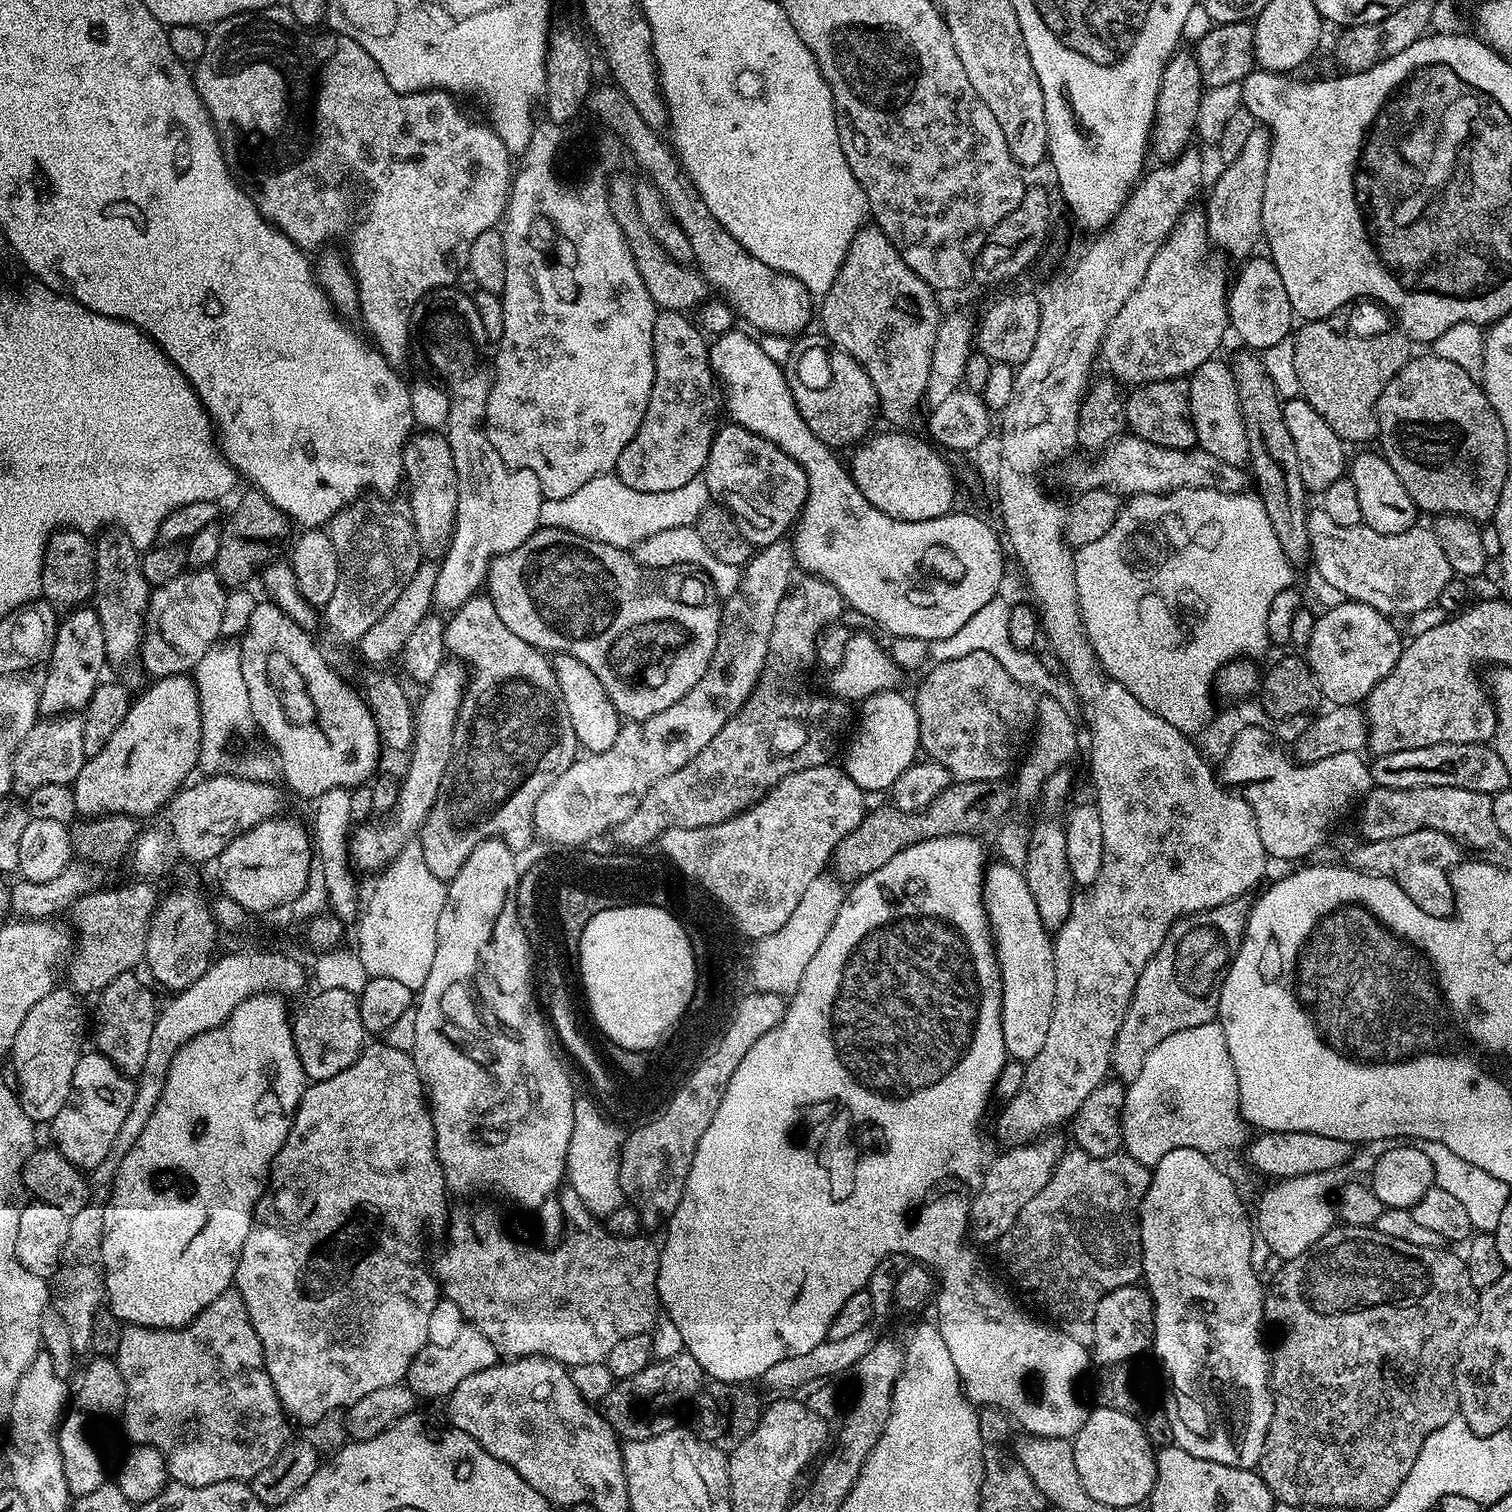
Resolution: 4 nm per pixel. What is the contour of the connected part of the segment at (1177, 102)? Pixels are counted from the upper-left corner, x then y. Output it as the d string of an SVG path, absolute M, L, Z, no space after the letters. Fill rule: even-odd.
M1177 50L1173 52L1164 68L1162 82L1158 86L1158 98L1152 119L1150 152L1151 155L1157 156L1157 161L1174 160L1189 147L1188 142L1193 141L1198 122L1199 100L1203 98L1205 91L1206 87L1202 80L1202 74L1199 73L1195 51Z

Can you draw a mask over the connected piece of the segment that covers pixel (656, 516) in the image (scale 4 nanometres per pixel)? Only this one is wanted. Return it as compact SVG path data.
M605 474L590 478L586 486L574 490L574 494L569 494L566 498L543 499L539 511L539 527L570 530L570 534L582 534L582 538L594 538L594 542L606 542L615 548L632 550L650 538L650 534L695 525L709 503L708 489L703 486L643 492L630 490L630 486L626 486L626 482L614 474Z

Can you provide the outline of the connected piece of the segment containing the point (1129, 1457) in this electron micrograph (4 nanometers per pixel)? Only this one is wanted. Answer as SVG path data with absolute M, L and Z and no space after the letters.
M1099 1406L1093 1409L1072 1440L1074 1466L1078 1466L1078 1478L1082 1478L1086 1494L1106 1502L1106 1506L1144 1504L1156 1481L1156 1452L1146 1438L1143 1423L1130 1412Z

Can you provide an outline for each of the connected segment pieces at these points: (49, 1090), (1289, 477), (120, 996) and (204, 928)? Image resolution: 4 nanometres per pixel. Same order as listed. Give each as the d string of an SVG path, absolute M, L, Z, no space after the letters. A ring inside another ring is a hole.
M67 987L51 991L30 1008L14 1038L10 1061L18 1080L16 1093L22 1110L36 1124L50 1122L71 1096L73 1072L82 1055L80 1038L84 1034L84 1014L78 1008L70 1008L71 998L74 994Z
M1252 350L1243 351L1230 360L1230 379L1236 383L1238 406L1246 426L1250 476L1254 481L1254 488L1256 484L1255 491L1266 506L1270 526L1274 526L1274 534L1278 534L1278 542L1281 543L1286 558L1292 561L1293 565L1307 565L1312 546L1308 537L1310 493L1302 482L1302 470L1298 470L1294 438L1290 438L1290 430L1286 430L1284 404L1282 399L1280 400L1280 392L1276 389L1271 374L1256 357L1259 355Z
M133 971L120 974L112 983L101 989L97 997L94 1022L95 1049L110 1058L120 1072L133 1078L139 1076L150 1050L150 1036L158 1015L158 1003L151 990Z
M172 892L161 899L152 913L152 924L148 927L148 941L144 951L144 960L152 971L152 976L164 988L172 988L173 993L183 992L193 987L202 974L206 974L210 961L213 959L212 947L216 944L218 925L214 919L213 909L196 892Z

